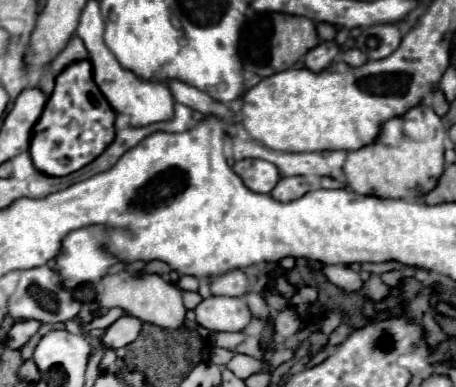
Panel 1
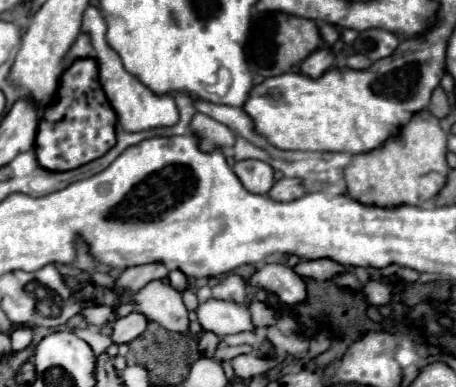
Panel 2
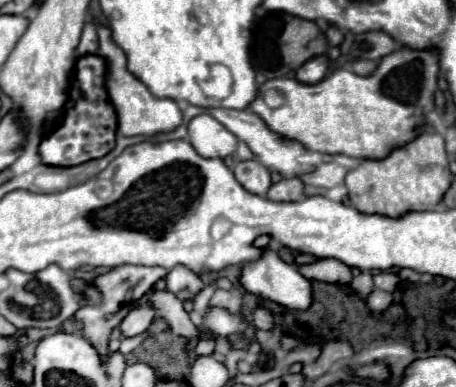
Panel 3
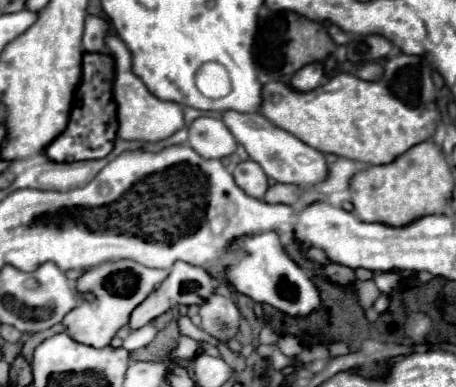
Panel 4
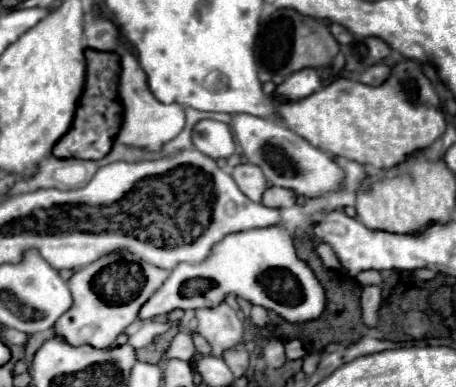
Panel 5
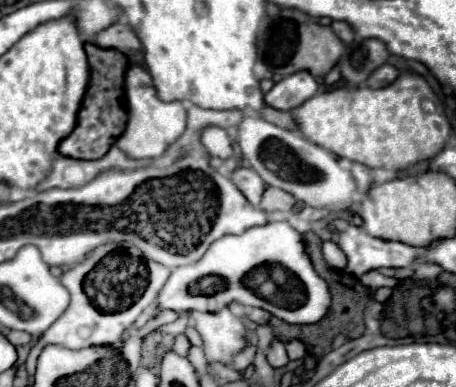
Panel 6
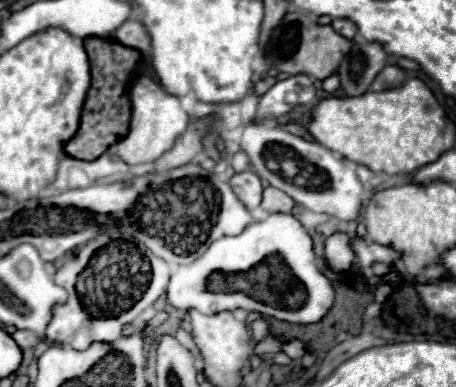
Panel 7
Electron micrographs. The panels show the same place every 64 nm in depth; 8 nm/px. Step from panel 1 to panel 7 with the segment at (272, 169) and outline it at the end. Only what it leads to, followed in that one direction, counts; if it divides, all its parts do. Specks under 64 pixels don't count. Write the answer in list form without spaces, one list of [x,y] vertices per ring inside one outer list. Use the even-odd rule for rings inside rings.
[[[240,172],[234,174],[230,186],[238,200],[246,206],[246,210],[254,210],[260,206],[262,200],[262,184],[254,172]]]

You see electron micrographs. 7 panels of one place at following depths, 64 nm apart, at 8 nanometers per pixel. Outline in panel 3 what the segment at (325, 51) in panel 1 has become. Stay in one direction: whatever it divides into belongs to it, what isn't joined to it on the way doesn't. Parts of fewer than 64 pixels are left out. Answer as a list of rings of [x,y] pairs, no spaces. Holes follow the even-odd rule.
[[[316,56],[296,70],[296,80],[304,84],[318,84],[326,76],[326,72],[328,72],[328,58]]]

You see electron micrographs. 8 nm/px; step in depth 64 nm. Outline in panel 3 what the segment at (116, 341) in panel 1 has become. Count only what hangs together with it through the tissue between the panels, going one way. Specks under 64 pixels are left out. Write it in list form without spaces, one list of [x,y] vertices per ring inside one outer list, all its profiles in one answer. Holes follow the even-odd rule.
[[[144,302],[144,304],[132,308],[130,314],[128,314],[128,316],[122,320],[122,324],[120,324],[122,334],[124,334],[124,336],[136,336],[136,334],[148,330],[154,314],[156,314],[156,312],[154,312],[154,308],[152,308],[150,302]]]

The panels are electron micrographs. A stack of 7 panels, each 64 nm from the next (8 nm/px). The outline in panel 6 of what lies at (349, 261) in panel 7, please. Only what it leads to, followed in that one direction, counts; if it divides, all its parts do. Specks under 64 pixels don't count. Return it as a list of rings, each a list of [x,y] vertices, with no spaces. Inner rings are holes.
[[[332,240],[324,242],[324,246],[322,246],[322,254],[324,254],[326,264],[328,264],[330,268],[334,268],[334,270],[344,270],[346,264],[348,264],[346,254],[342,252],[342,248],[340,248],[336,242],[332,242]]]

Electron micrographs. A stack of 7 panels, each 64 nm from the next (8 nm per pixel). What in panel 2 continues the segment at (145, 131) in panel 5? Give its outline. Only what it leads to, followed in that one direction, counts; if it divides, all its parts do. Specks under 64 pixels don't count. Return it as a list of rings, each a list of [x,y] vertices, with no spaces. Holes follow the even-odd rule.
[[[90,6],[84,12],[84,22],[82,22],[82,32],[88,32],[92,38],[92,46],[96,50],[96,60],[100,64],[100,84],[112,104],[112,108],[118,114],[118,120],[122,124],[122,128],[126,132],[142,132],[142,130],[150,130],[150,128],[166,128],[166,126],[174,126],[178,122],[178,108],[174,102],[172,94],[164,94],[164,96],[156,96],[148,86],[144,86],[136,76],[132,76],[130,72],[124,70],[122,60],[118,56],[116,50],[112,50],[106,42],[106,22],[102,18],[102,14],[98,12],[98,8]]]

